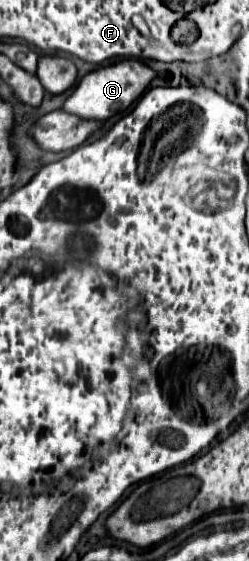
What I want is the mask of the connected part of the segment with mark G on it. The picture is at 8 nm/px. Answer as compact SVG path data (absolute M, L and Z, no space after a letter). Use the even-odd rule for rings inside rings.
M123 59L119 63L99 67L91 73L87 73L79 81L79 87L65 101L63 109L79 115L81 119L109 119L115 113L125 111L147 89L147 85L153 79L155 79L155 71L151 67L147 67L145 63L141 63L137 59Z

